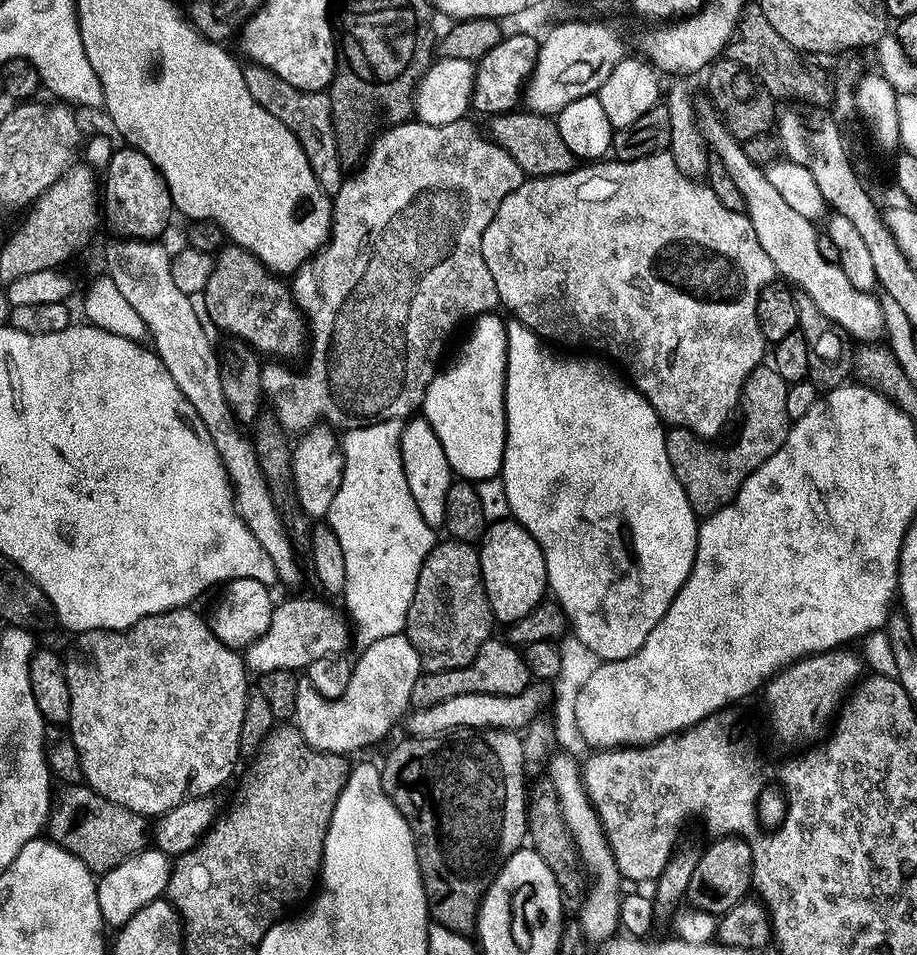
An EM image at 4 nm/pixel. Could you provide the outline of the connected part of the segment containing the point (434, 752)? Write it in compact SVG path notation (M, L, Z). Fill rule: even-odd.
M463 728L436 737L405 739L389 750L382 763L380 777L384 789L390 802L408 819L416 839L429 917L457 934L471 933L490 883L490 873L526 844L529 801L526 796L524 800L523 742L515 731L494 728Z

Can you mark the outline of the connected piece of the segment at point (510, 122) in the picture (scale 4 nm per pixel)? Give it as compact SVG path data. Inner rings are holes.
M513 110L505 112L502 116L493 116L487 123L491 139L495 140L498 146L505 148L510 158L514 158L514 162L518 162L525 177L557 176L577 167L578 159L566 146L565 139L559 133L557 121L553 117L540 116L537 112L527 110Z

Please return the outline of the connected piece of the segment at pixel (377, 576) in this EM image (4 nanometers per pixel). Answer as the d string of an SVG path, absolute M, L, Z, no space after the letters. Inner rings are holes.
M378 420L352 426L345 431L348 433L344 440L342 436L344 473L326 517L327 527L338 538L338 546L342 546L343 607L354 625L355 643L357 640L361 649L378 642L378 638L399 636L405 631L407 611L414 598L415 584L418 582L423 560L438 543L437 533L424 521L422 514L418 514L414 494L410 494L410 486L406 486L406 474L400 454L400 435L403 429L404 424L399 420Z

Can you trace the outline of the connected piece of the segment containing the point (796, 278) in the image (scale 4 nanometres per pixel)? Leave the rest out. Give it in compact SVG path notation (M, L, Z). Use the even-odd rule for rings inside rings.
M701 103L698 108L704 141L720 159L722 166L726 166L730 178L734 178L734 186L742 190L744 212L754 226L754 234L758 234L758 242L762 242L762 250L766 250L766 255L776 268L776 276L787 281L793 289L805 292L814 306L818 306L818 310L822 310L822 314L826 314L826 318L830 318L830 322L834 322L845 337L853 341L864 340L860 342L879 341L885 335L881 301L877 298L875 300L872 292L855 289L840 265L831 264L822 256L817 225L798 214L798 210L794 210L786 198L782 198L782 194L770 186L763 169L747 158L743 143L732 136L724 121L714 111L713 105L705 103Z

